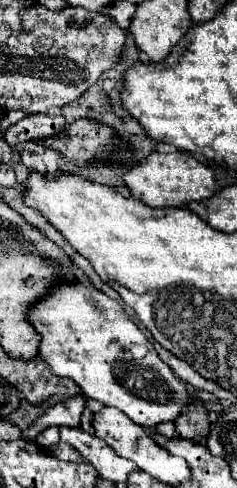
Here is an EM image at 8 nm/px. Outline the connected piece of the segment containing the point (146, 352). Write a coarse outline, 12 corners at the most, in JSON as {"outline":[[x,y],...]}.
{"outline":[[55,286],[29,310],[39,356],[145,430],[197,390],[125,308]]}

